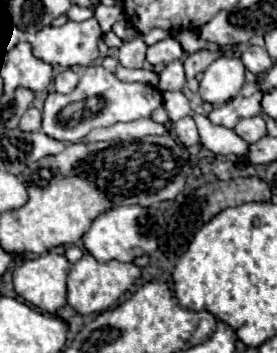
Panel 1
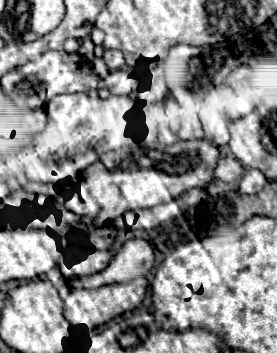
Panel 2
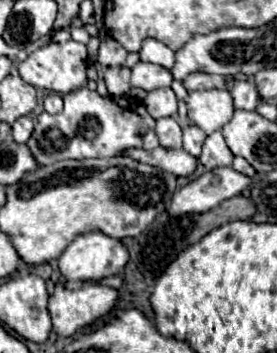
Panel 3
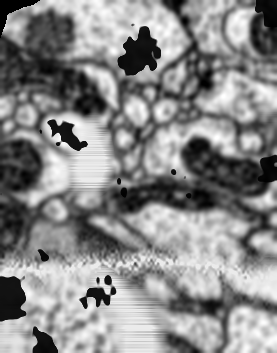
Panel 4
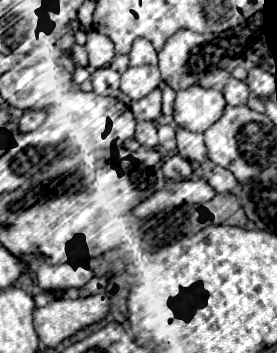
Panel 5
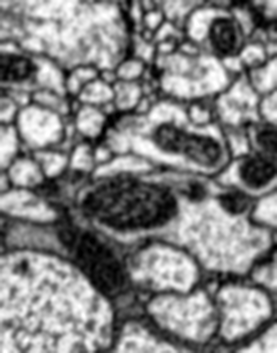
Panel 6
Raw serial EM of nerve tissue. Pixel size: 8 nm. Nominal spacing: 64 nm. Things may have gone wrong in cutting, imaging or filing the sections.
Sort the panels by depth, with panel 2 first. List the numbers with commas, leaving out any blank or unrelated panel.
2, 4, 5, 3, 6, 1

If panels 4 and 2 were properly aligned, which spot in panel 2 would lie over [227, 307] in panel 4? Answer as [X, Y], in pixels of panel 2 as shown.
[59, 282]

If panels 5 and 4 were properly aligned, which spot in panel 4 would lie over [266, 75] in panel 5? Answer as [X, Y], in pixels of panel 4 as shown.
[0, 99]

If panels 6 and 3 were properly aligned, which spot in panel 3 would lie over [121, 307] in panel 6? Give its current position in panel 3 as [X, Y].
[143, 296]

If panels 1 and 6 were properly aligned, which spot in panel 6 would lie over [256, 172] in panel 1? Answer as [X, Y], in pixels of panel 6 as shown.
[19, 222]

